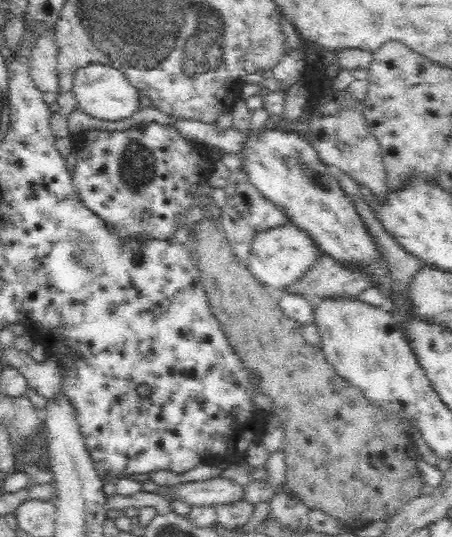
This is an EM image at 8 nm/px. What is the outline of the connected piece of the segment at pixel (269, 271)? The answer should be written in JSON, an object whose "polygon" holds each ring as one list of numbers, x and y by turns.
{"polygon":[[293,224,274,228,256,234,252,241,245,265,252,278,263,283,272,292,277,293,284,288,290,288,303,275,303,272,320,254,318,248]]}

